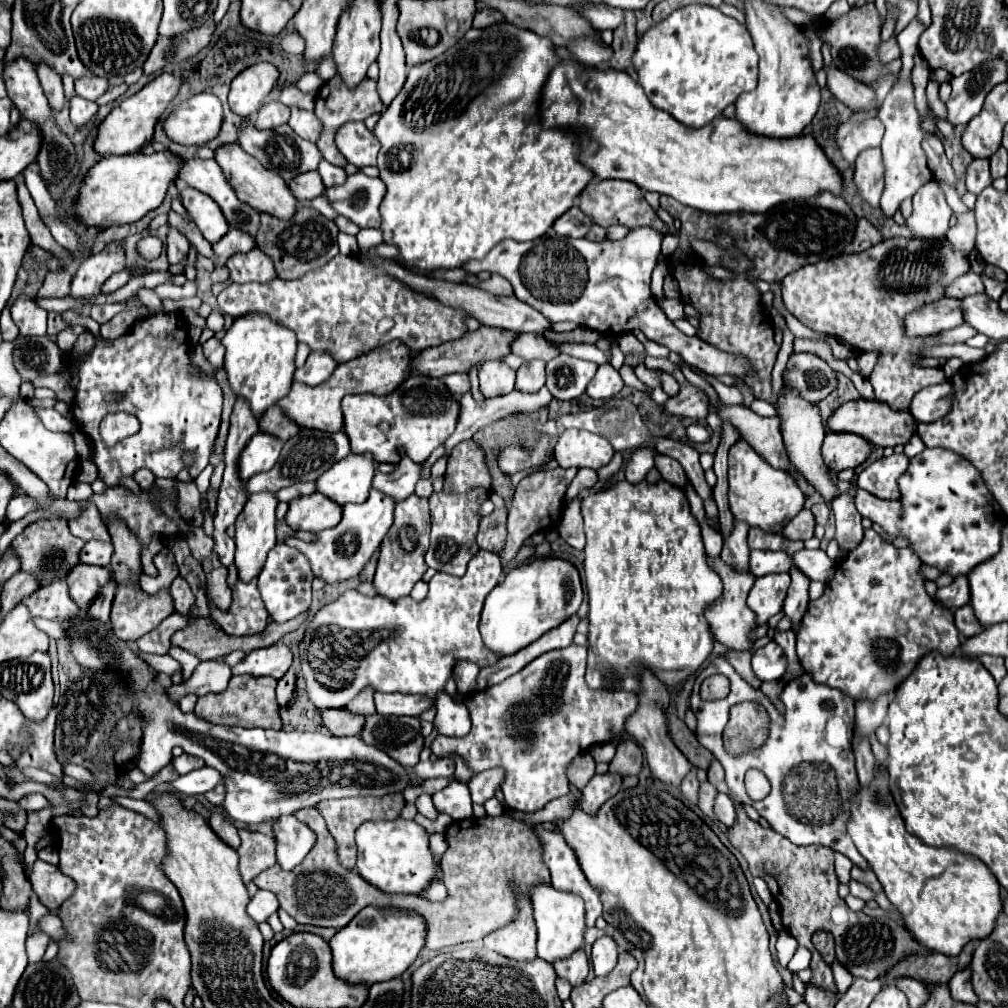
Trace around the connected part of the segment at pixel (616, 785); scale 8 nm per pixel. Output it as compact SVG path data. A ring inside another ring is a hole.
M606 773L606 775L594 775L590 783L580 791L580 809L584 813L598 813L598 809L618 793L622 783L622 777Z

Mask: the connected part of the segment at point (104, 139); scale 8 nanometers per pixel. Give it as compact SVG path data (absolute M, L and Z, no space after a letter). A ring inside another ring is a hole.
M162 73L156 79L152 79L142 91L124 99L118 107L112 109L112 113L98 127L98 137L96 137L94 149L102 155L110 155L110 153L126 155L126 153L142 151L144 147L148 147L154 137L154 127L156 127L158 119L164 115L170 101L178 95L182 83L184 83L182 77L176 77L172 73Z

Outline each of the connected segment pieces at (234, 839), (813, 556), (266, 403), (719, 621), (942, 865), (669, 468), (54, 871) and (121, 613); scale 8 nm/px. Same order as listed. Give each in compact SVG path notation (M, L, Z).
M214 813L214 815L208 819L208 825L212 827L212 831L214 831L222 841L226 841L226 845L230 845L232 849L238 849L238 847L240 847L240 837L238 837L236 827L230 825L228 821L224 821L222 815Z
M802 549L792 555L792 567L800 569L810 581L822 581L828 583L834 575L836 563L828 559L828 555L822 549Z
M250 313L248 317L236 319L232 327L226 331L222 337L222 345L226 347L226 357L224 357L224 369L228 375L230 389L234 391L236 397L242 397L248 401L252 415L258 419L262 413L270 407L276 405L284 395L288 395L290 385L292 385L292 375L294 375L294 355L296 355L296 335L290 329L284 329L282 325L274 323L268 315L262 313Z
M708 557L708 565L720 575L722 583L724 583L724 593L722 597L706 609L706 619L710 623L710 629L712 629L712 635L722 643L726 645L728 649L736 649L736 651L744 651L744 649L750 649L750 639L748 639L748 633L756 627L756 615L754 611L746 605L746 597L756 581L756 577L750 573L750 571L736 571L732 565L726 565L726 561L722 561L722 557Z
M876 773L870 787L862 787L852 801L848 835L870 863L890 903L900 911L912 937L930 951L958 957L966 943L986 939L1002 913L1000 885L978 861L954 849L930 847L906 831L904 819L890 795L888 773Z
M656 455L656 469L660 471L662 479L680 487L680 489L686 489L686 483L688 483L688 477L682 469L682 465L666 455Z
M38 859L32 867L26 869L26 873L40 903L50 911L56 911L74 891L74 881L66 877L56 865Z
M118 587L112 603L112 629L122 641L136 641L150 633L162 619L174 613L172 597L166 593L148 595L134 587Z

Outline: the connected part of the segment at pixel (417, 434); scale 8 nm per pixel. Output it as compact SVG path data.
M412 375L402 387L384 397L370 393L346 395L342 413L352 453L372 453L374 461L392 465L398 465L404 455L414 463L424 463L430 453L454 433L460 417L460 401L446 389L442 379Z

